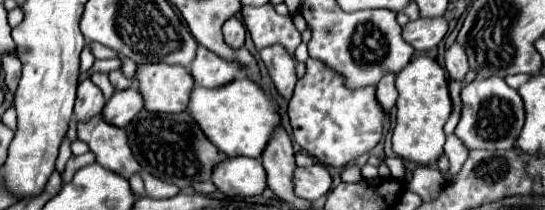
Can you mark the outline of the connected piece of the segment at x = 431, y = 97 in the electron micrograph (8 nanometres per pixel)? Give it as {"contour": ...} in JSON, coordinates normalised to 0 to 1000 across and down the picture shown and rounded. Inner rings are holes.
{"contour":[[[763,262],[741,329],[727,348],[727,605],[719,700],[730,748],[763,767],[767,786],[793,786],[811,738],[815,586],[829,538],[829,481],[822,452],[822,376],[815,319],[789,262]]]}

